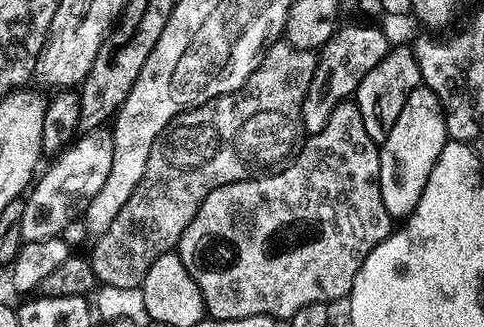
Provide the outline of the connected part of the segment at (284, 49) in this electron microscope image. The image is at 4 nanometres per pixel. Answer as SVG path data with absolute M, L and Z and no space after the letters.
M277 39L267 45L260 63L238 90L199 104L196 108L189 108L186 112L179 112L164 127L150 150L142 182L138 182L134 194L130 194L130 202L122 206L122 211L118 218L114 218L110 230L95 237L93 244L96 245L92 248L90 259L96 279L101 285L140 288L154 258L173 251L179 245L186 226L194 222L194 214L198 214L198 206L202 206L210 190L243 180L257 180L259 176L281 171L285 161L299 149L305 135L302 102L314 78L316 58L315 51L298 50L290 46L287 40Z

